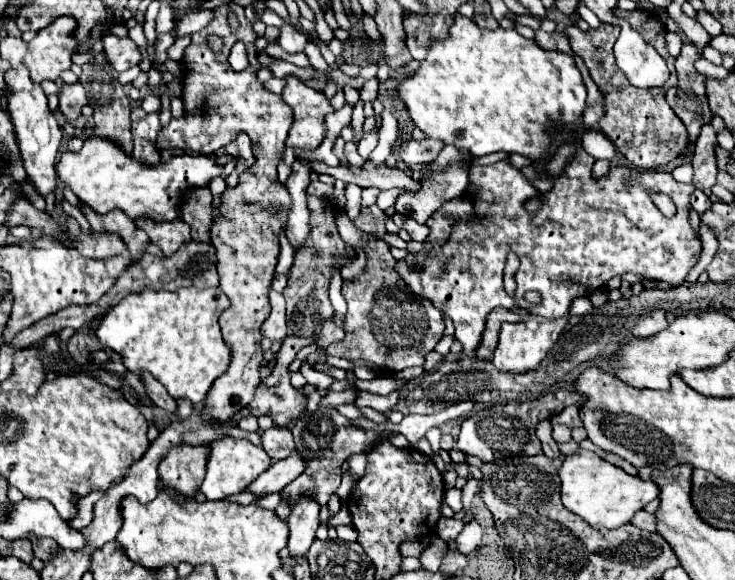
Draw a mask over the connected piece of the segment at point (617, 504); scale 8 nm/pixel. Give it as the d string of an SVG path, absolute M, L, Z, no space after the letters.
M578 450L578 454L566 456L558 474L562 480L562 504L570 512L582 516L596 530L612 530L630 524L632 516L660 494L660 488L654 482L630 476L622 468L588 450Z

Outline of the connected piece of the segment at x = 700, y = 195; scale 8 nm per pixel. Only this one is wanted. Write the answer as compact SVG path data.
M696 190L694 194L692 194L692 198L690 198L690 202L692 202L692 208L698 212L698 216L702 216L710 206L712 206L712 202L710 202L710 198L702 192L702 190Z

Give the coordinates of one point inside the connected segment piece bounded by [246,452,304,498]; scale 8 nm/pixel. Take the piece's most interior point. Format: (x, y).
(282, 472)

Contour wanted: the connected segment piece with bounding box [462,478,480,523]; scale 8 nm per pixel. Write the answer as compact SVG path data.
M472 478L467 481L466 485L462 489L462 511L466 514L466 516L462 520L464 523L470 522L474 518L471 503L475 494L479 492L479 485L480 481Z

